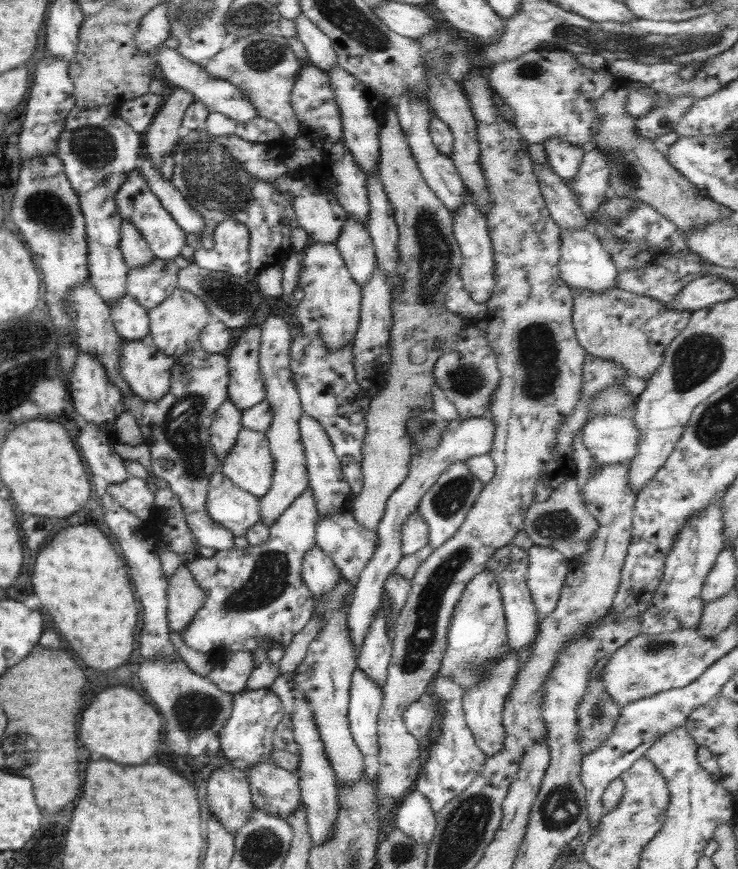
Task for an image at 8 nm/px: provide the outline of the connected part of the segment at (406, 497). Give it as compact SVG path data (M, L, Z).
M489 416L454 419L451 420L450 427L446 429L440 444L436 448L425 448L413 453L408 476L388 497L384 514L379 522L379 545L360 573L358 582L354 587L352 603L349 605L347 627L358 656L376 611L382 604L382 594L385 591L386 579L391 575L404 555L401 549L401 528L404 519L409 514L412 514L412 511L417 510L422 496L428 492L430 487L436 484L436 480L453 462L464 462L473 456L489 454L494 442L494 435L495 426Z

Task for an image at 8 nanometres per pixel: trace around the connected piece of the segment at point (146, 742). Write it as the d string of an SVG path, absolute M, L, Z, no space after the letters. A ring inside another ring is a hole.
M114 686L110 690L100 692L92 704L80 716L80 740L90 752L98 752L100 756L118 762L118 764L144 764L150 756L156 754L160 746L162 732L160 714L142 700L130 688Z

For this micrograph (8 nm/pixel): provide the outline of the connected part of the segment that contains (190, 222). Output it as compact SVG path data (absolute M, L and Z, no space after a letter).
M143 151L140 157L138 170L148 181L150 190L156 195L161 206L177 222L180 229L187 234L196 234L200 236L200 231L204 227L202 216L190 207L183 194L168 180L162 177L157 166Z

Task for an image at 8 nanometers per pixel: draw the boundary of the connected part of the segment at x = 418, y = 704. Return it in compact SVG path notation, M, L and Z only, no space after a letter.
M425 693L421 698L412 702L406 712L403 720L407 731L417 739L425 738L428 732L432 730L432 724L436 722L436 702L435 698Z

